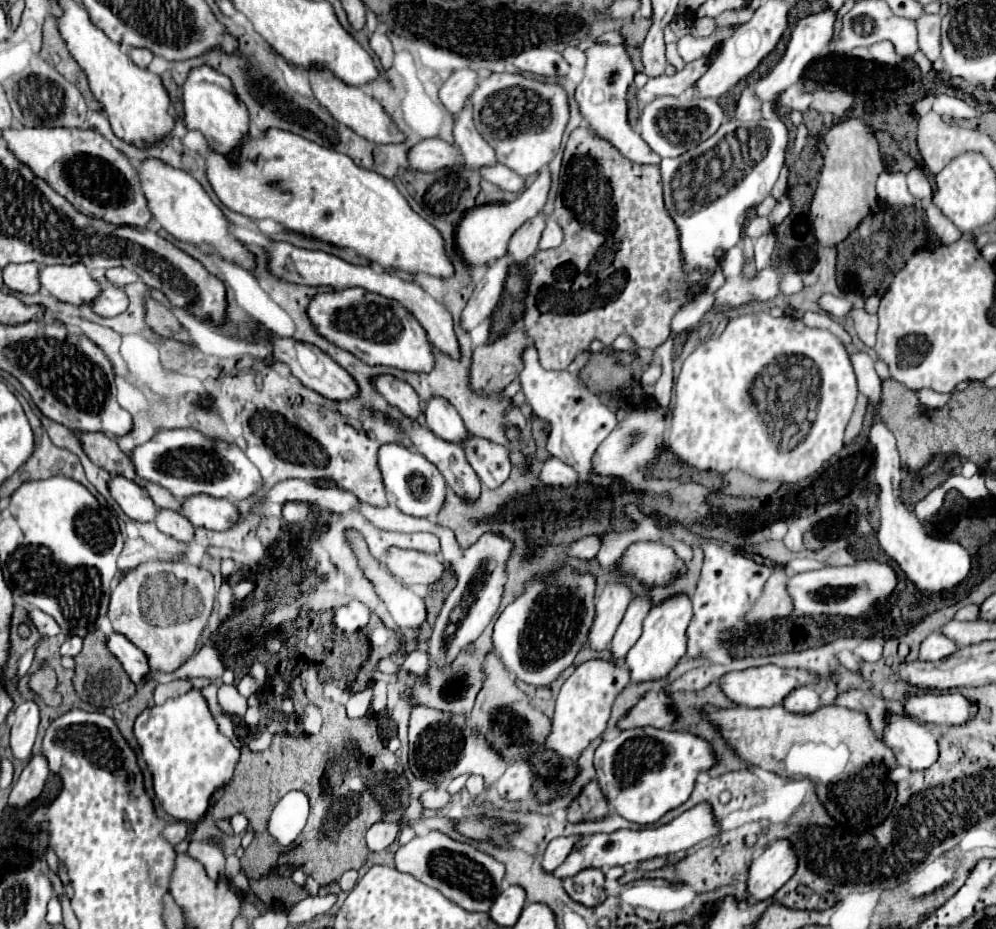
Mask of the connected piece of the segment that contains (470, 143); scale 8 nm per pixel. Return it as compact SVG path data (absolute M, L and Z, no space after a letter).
M467 99L463 111L455 119L455 127L453 127L455 145L461 149L463 159L471 169L479 169L483 165L495 165L497 163L495 153L487 145L487 141L481 137L481 133L475 129L471 109L473 109L471 99Z

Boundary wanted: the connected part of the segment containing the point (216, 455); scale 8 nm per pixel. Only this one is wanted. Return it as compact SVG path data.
M167 429L153 435L147 443L131 451L137 477L169 489L179 501L197 493L239 501L261 489L259 469L245 457L245 453L227 443L207 441L195 429Z

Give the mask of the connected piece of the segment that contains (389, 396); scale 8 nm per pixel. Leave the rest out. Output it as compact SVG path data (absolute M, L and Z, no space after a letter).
M381 375L373 377L373 385L377 385L377 391L387 399L387 403L399 409L403 415L411 419L417 419L421 415L421 401L409 383L393 375Z

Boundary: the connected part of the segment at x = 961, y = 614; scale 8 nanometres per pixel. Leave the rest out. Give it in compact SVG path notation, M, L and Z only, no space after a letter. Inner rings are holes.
M965 605L955 613L955 619L959 619L959 621L975 621L975 619L979 619L979 607L977 605Z

